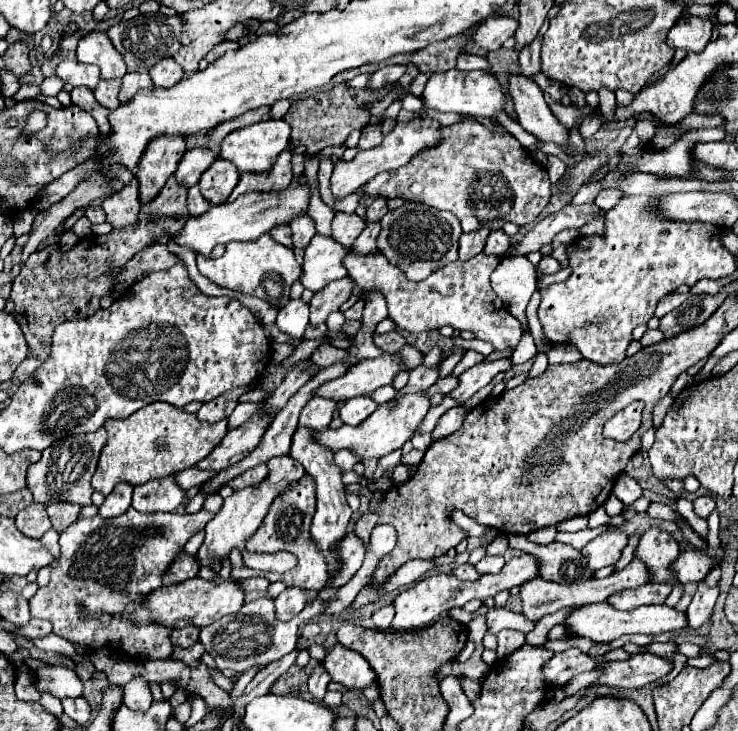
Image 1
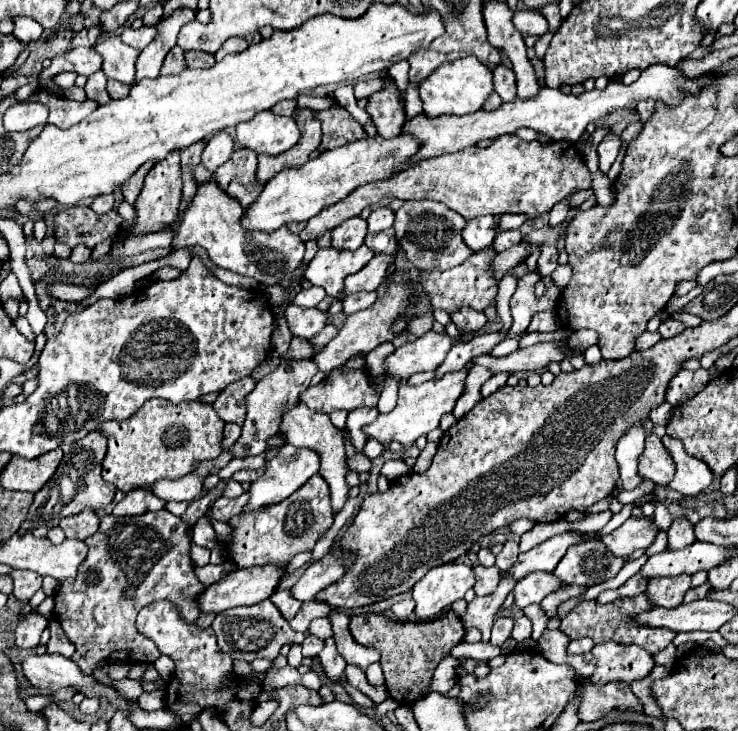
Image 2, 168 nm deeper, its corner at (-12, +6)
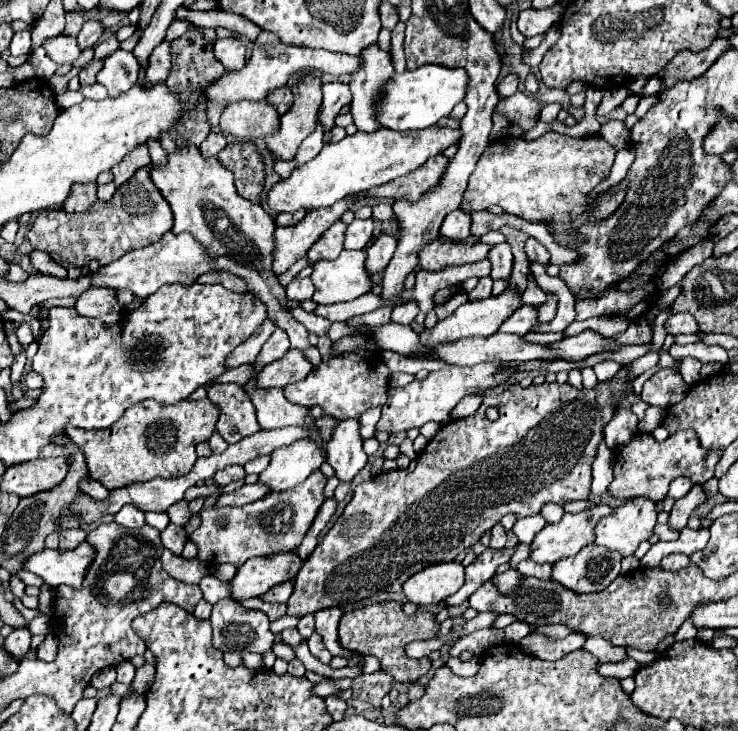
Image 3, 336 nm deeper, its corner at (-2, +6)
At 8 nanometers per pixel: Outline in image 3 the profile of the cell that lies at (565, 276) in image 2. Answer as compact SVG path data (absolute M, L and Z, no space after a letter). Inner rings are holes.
M546 292L546 302L536 306L538 310L538 320L540 322L550 322L556 314L556 308L558 308L558 296L552 294L552 292Z

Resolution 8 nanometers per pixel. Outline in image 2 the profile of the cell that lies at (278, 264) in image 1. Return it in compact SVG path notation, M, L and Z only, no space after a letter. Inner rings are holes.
M214 180L206 184L198 184L196 194L192 196L192 200L184 210L182 226L174 234L172 248L178 250L184 246L202 246L218 268L256 278L258 282L268 286L278 284L286 288L290 284L290 276L298 270L302 262L304 242L286 228L274 234L246 230L240 226L242 214L244 214L244 208L240 206L240 202L228 196Z

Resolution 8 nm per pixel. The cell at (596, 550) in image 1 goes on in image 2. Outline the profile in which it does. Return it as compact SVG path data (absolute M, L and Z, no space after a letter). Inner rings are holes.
M628 518L620 528L608 536L602 536L600 540L612 554L626 558L636 550L646 550L654 542L656 534L656 522L650 522L646 518Z

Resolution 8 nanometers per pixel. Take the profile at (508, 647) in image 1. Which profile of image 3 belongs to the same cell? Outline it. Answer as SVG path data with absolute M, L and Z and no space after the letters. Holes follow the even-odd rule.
M514 622L510 626L504 628L504 640L508 642L518 642L520 638L524 638L526 634L530 634L534 628L530 628L530 624L526 622Z

